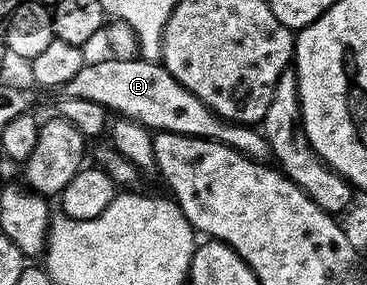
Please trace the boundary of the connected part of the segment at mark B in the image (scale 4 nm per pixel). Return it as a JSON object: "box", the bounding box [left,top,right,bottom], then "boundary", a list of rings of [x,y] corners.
{"box":[59,56,270,161],"boundary":[[[113,56],[104,58],[86,62],[83,69],[59,89],[60,94],[67,99],[95,101],[122,118],[142,124],[153,133],[166,131],[194,135],[196,139],[214,139],[216,143],[235,148],[249,159],[265,161],[270,158],[265,136],[256,126],[225,122],[211,108],[203,105],[191,89],[183,89],[183,85],[179,85],[179,81],[175,81],[159,61],[140,57],[131,61],[119,61]]]}

